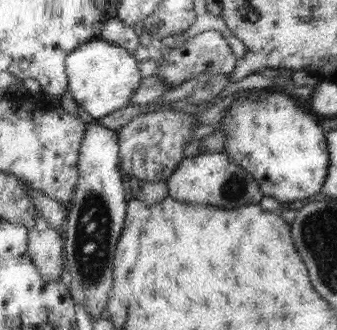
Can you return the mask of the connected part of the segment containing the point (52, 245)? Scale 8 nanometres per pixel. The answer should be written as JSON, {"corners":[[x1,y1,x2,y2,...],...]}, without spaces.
{"corners":[[47,224,32,227,27,250,44,276,44,281,50,283,61,279,62,265,65,265,62,253,66,251,66,247,62,247,58,230]]}

